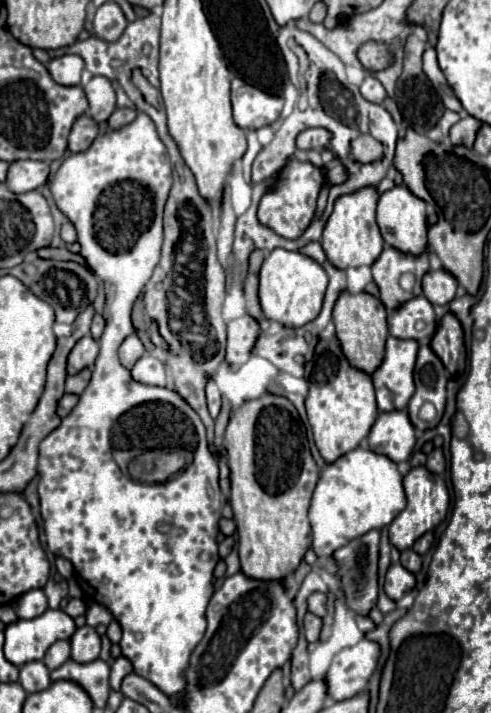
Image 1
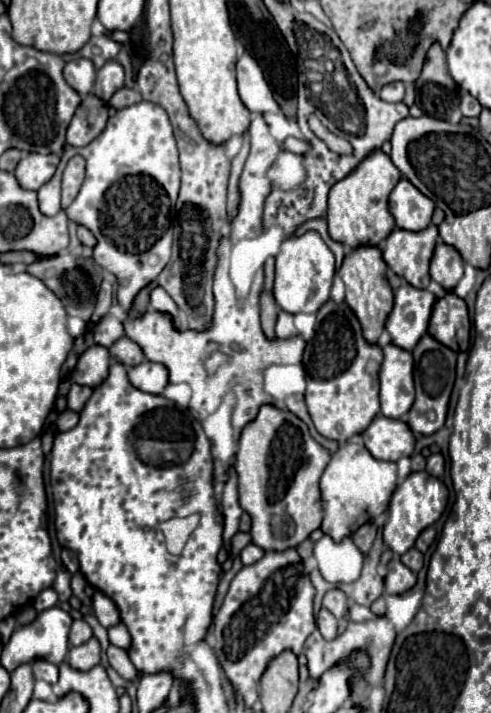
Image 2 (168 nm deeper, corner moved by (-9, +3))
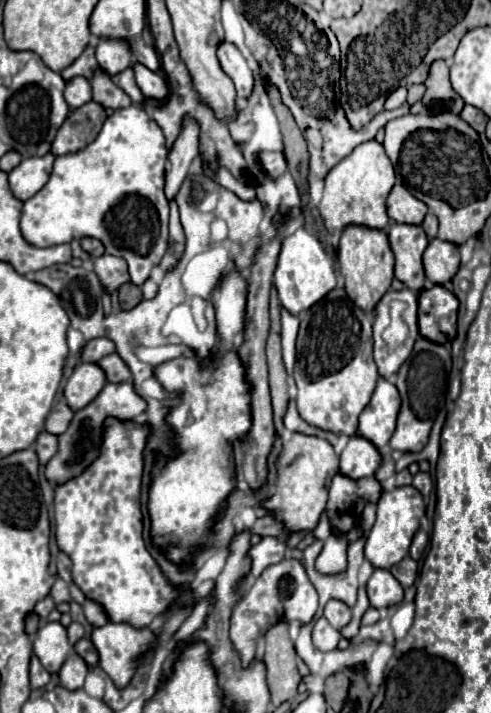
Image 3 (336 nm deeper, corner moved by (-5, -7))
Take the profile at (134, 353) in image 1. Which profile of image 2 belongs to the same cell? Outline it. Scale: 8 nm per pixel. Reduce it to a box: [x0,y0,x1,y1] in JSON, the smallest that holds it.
[109,335,145,367]

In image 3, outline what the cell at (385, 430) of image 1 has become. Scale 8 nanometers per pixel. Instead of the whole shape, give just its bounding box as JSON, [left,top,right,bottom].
[339,435,383,479]

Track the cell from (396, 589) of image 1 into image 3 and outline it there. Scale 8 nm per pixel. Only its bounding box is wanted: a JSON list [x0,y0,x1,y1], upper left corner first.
[367,569,403,607]

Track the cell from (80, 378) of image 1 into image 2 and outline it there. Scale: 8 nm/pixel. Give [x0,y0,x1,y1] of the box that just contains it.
[67,383,93,413]

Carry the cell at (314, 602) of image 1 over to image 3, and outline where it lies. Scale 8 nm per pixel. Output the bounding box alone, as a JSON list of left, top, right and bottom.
[323,599,351,629]

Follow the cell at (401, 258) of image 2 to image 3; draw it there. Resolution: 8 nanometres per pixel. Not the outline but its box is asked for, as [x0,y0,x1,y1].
[387,225,427,291]

